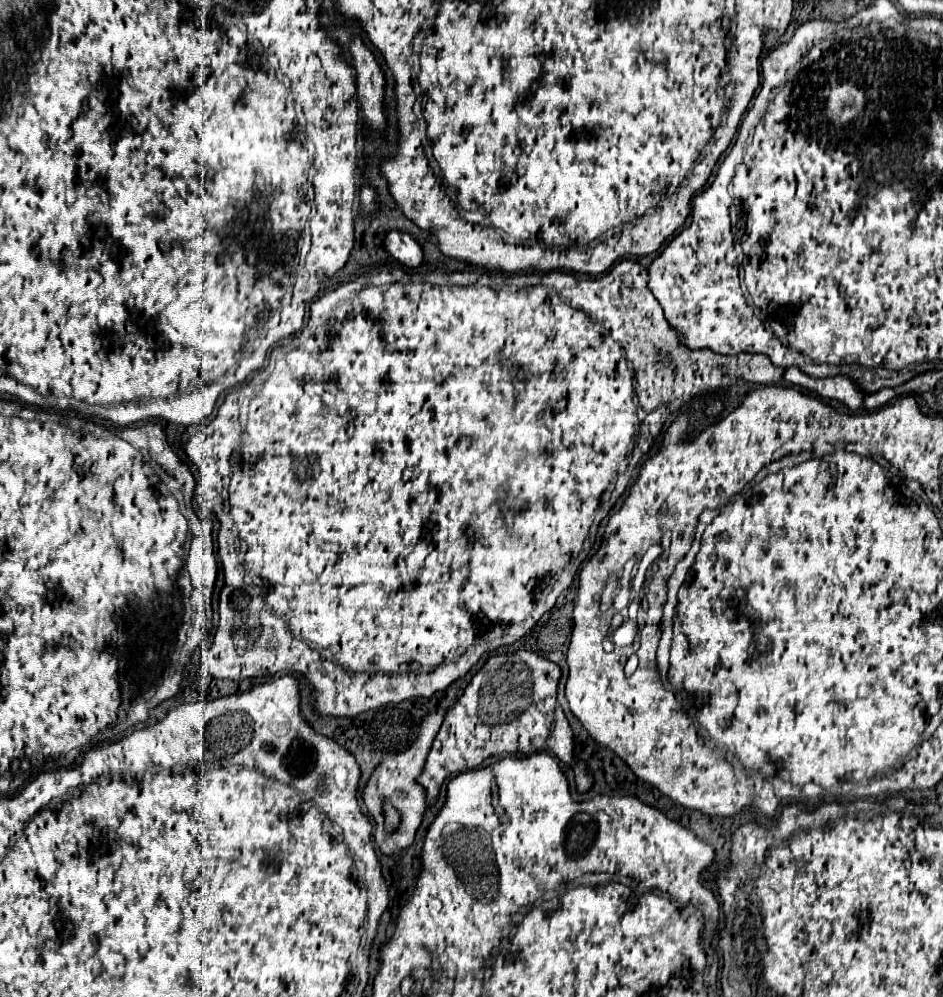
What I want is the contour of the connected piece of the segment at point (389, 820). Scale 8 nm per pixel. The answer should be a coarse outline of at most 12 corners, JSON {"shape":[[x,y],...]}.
{"shape":[[384,803],[388,835],[400,825],[400,813],[392,803]]}

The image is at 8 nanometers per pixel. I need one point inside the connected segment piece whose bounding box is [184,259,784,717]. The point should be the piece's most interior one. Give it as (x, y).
(396, 408)

